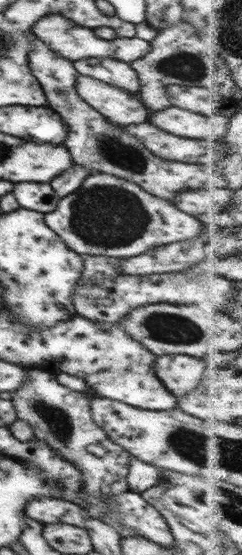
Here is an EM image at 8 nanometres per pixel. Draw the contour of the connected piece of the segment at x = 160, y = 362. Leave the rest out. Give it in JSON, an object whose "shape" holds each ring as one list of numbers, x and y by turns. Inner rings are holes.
{"shape":[[182,354,157,356,154,364,158,379,162,379,176,397,190,393,200,383,202,373,210,368,208,361]]}

